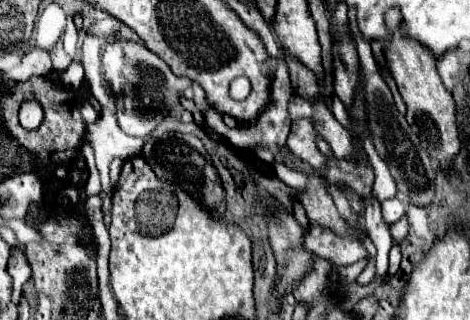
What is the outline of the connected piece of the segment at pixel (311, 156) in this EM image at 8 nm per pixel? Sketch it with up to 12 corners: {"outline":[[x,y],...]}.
{"outline":[[311,120],[293,122],[287,146],[321,170],[325,156],[315,146]]}

